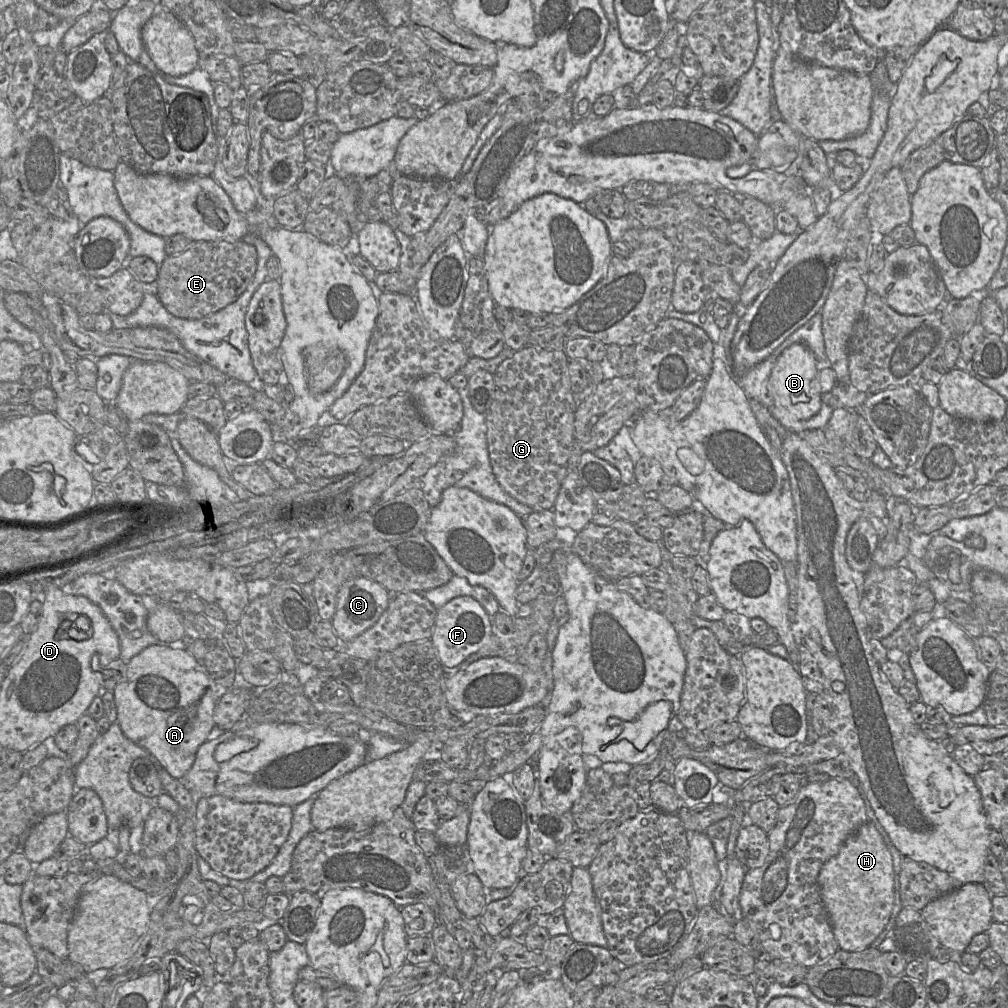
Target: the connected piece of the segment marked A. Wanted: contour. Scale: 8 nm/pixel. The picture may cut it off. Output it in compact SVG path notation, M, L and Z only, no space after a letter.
M164 643L146 647L126 663L125 676L114 688L114 699L123 734L153 755L172 777L180 779L191 769L197 750L215 726L213 713L218 699L213 696L208 676L186 647L172 648Z

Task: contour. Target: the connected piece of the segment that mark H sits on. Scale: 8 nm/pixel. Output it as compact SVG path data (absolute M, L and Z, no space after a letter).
M870 804L865 805L868 821L854 832L841 846L839 852L829 859L818 875L820 897L828 914L839 949L860 952L879 936L891 914L895 892L899 887L899 875L903 856L892 845L887 833L878 822Z

